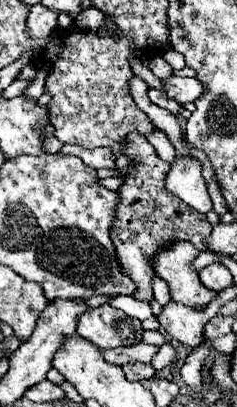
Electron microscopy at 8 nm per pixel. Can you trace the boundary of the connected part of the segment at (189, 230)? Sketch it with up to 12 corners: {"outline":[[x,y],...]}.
{"outline":[[136,133],[110,237],[132,297],[152,303],[154,255],[206,251],[206,215],[168,193],[170,165]]}

